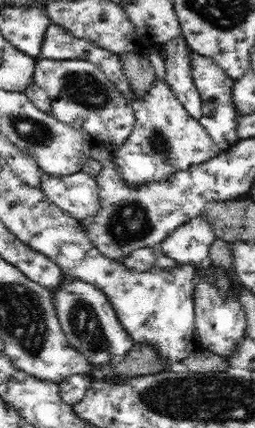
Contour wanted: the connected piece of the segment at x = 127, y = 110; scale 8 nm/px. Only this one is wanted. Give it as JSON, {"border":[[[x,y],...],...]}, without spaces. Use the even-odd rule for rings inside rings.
{"border":[[[40,58],[35,66],[34,84],[48,93],[51,115],[74,127],[92,147],[100,146],[114,152],[124,146],[136,126],[136,107],[128,103],[117,92],[116,85],[90,62]]]}

